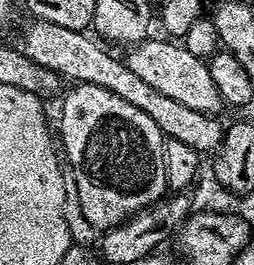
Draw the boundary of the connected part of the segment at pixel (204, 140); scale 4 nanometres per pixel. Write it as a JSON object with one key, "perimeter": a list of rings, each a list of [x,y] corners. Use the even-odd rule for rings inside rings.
{"perimeter":[[[34,19],[28,20],[23,33],[25,41],[21,44],[21,52],[29,59],[36,61],[41,67],[49,67],[61,79],[67,77],[71,83],[81,85],[96,85],[105,87],[105,91],[113,91],[113,95],[121,95],[125,103],[133,103],[162,131],[164,138],[172,137],[180,143],[193,147],[200,155],[210,154],[218,150],[225,136],[224,126],[219,126],[218,116],[193,111],[193,107],[185,107],[185,103],[177,103],[177,99],[169,99],[169,95],[161,95],[149,83],[144,83],[133,71],[129,71],[126,60],[114,57],[110,48],[104,47],[94,36],[88,35],[82,29],[61,27],[57,23],[45,23]],[[107,48],[107,49],[102,49]],[[211,149],[211,150],[210,150]]]}

